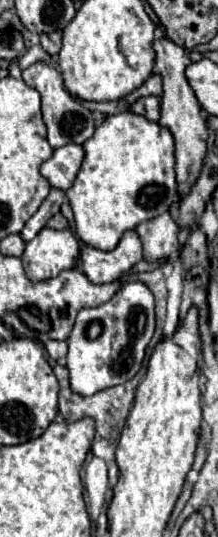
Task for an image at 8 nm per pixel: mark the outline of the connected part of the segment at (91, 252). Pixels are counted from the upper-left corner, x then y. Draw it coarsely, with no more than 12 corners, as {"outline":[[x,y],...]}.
{"outline":[[137,231],[119,245],[81,249],[81,269],[91,283],[109,283],[143,259]]}

